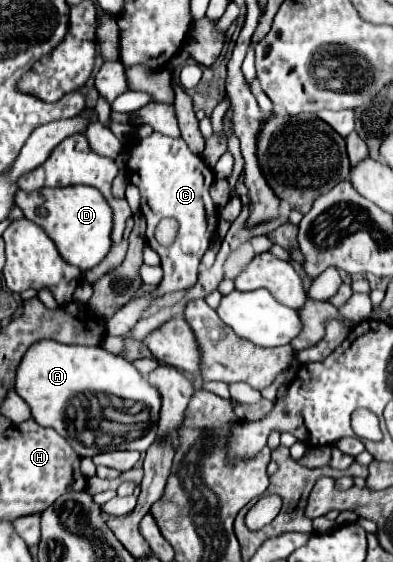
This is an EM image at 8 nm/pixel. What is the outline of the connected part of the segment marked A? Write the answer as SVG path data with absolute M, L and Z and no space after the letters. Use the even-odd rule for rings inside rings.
M42 340L38 344L32 344L22 358L22 364L16 372L16 392L18 396L30 406L32 418L42 424L44 428L54 428L64 440L70 440L70 446L80 456L94 456L102 450L138 450L146 452L148 446L156 438L158 428L158 414L160 414L160 394L156 388L152 388L140 372L122 356L116 356L112 352L106 352L102 346L68 346L54 340ZM100 396L100 414L94 414L94 400ZM106 396L116 396L120 402L120 408L114 404L102 402Z

